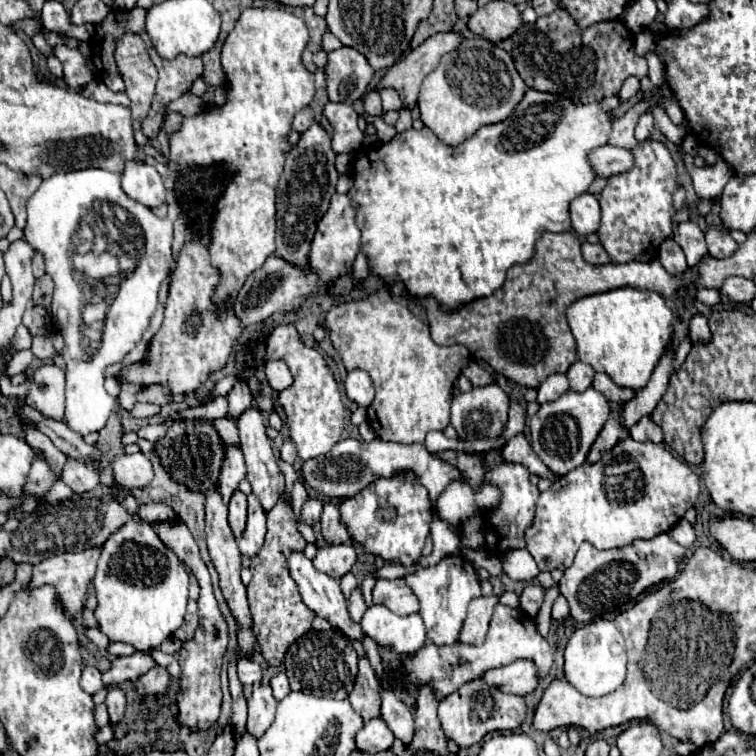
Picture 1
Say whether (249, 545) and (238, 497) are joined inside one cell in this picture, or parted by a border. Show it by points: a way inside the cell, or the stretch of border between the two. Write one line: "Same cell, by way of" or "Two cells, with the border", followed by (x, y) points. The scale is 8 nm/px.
Two cells, with the border (237, 540), (241, 539), (241, 536), (244, 534), (244, 529), (246, 528), (248, 510), (247, 496)

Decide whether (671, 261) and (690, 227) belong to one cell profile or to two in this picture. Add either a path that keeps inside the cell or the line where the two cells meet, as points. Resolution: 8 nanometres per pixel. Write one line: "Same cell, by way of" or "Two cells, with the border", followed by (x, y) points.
Two cells, with the border (672, 237), (674, 238), (674, 241), (676, 241), (676, 243), (678, 243), (678, 245), (682, 247), (682, 251), (684, 251), (685, 253), (689, 268)

